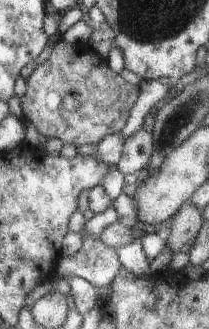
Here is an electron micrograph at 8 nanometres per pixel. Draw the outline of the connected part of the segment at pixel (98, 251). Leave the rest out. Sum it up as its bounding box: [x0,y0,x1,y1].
[56,230,122,286]

